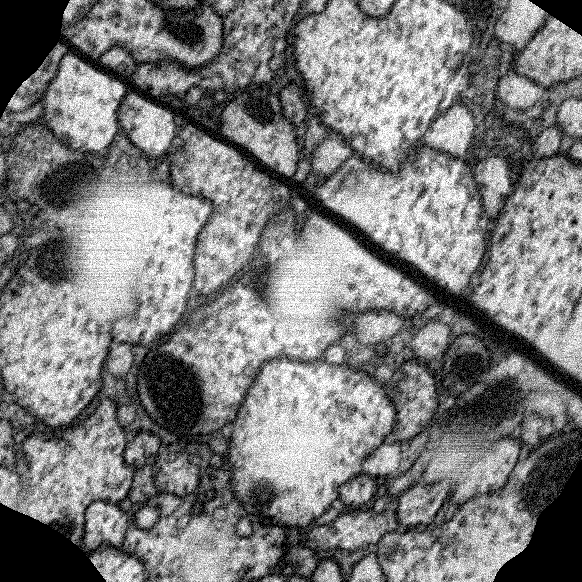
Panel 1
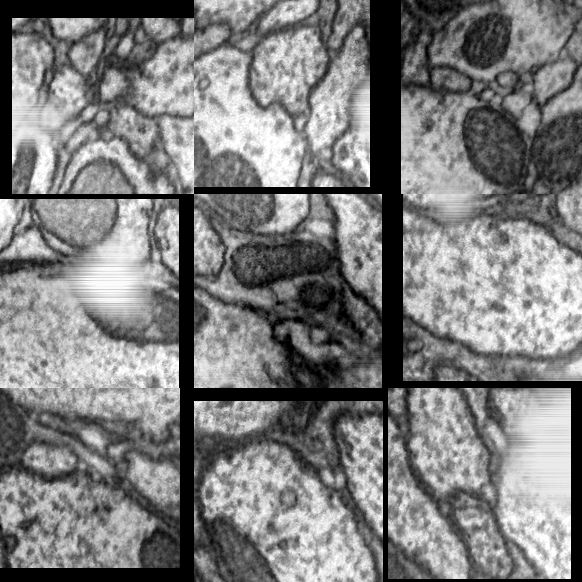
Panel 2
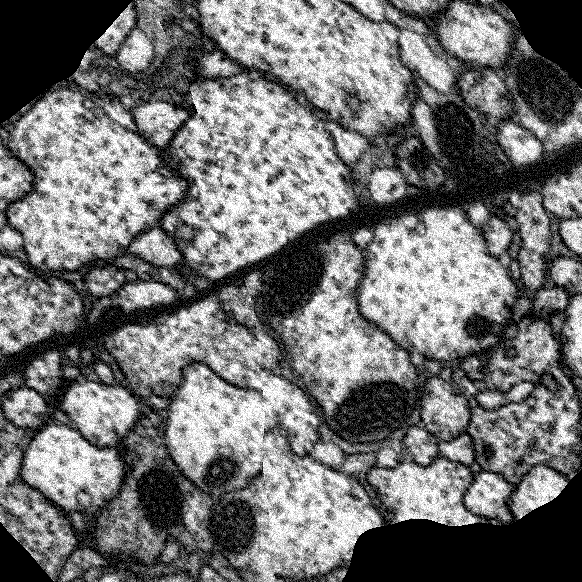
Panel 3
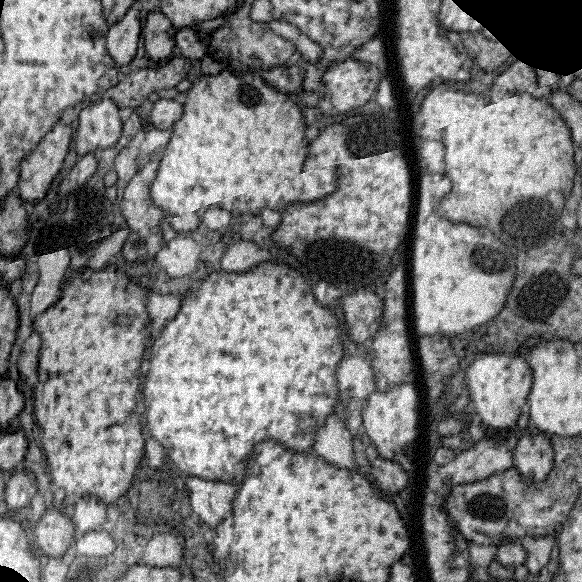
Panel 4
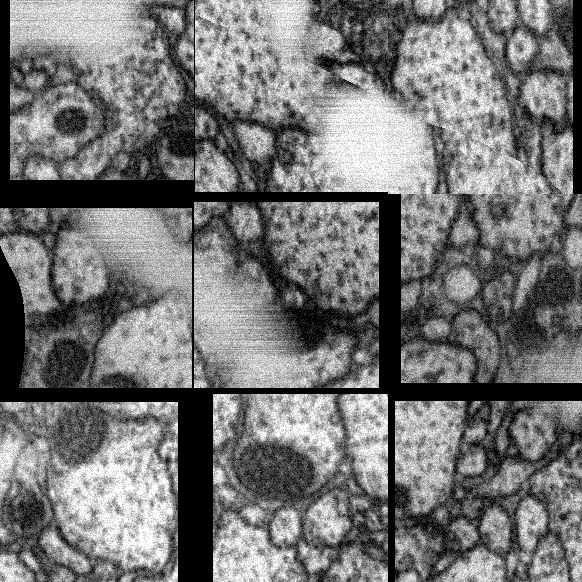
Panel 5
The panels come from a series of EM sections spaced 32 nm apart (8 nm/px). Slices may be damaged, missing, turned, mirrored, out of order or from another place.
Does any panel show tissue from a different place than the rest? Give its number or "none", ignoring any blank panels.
2

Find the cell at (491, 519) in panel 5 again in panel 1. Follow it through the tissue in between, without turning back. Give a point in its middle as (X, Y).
(327, 581)

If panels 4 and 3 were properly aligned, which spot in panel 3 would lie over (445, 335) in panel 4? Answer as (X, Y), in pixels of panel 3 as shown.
(171, 398)

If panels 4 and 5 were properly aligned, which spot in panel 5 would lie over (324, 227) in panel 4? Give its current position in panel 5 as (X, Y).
(311, 360)

